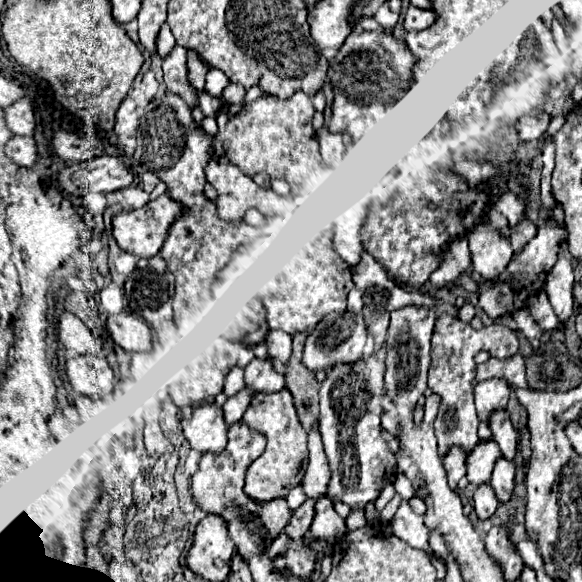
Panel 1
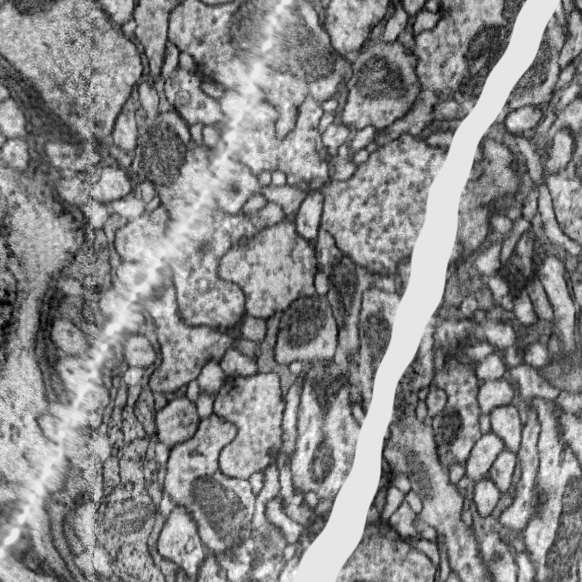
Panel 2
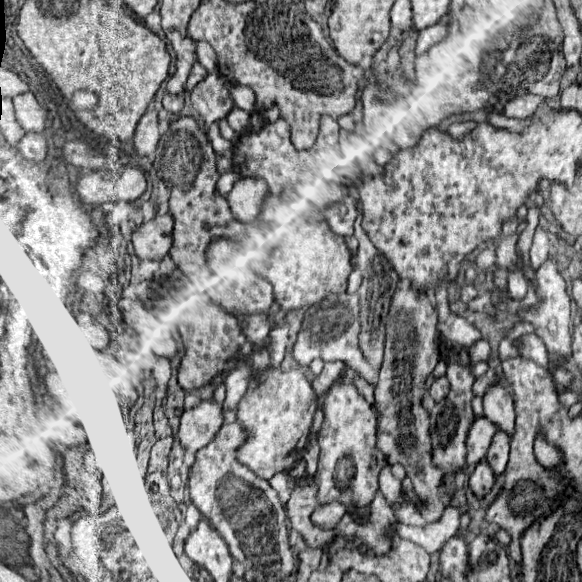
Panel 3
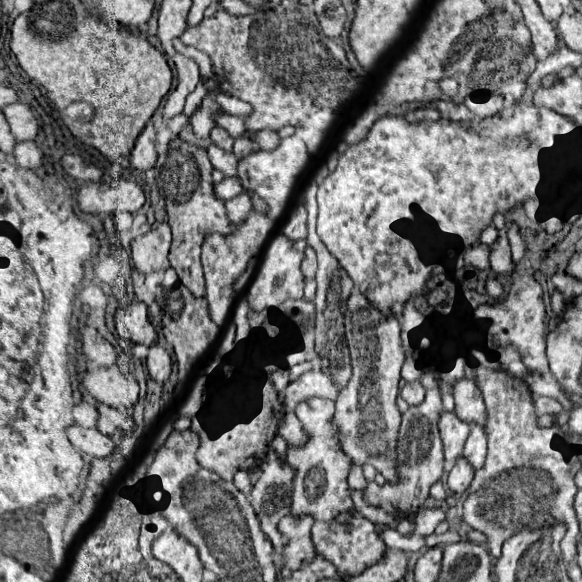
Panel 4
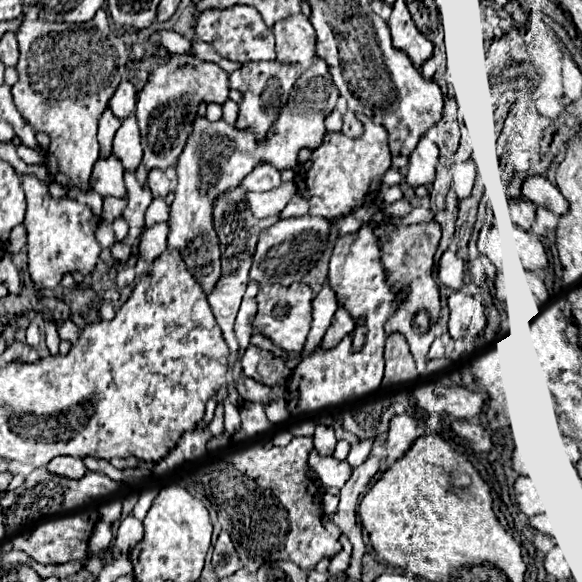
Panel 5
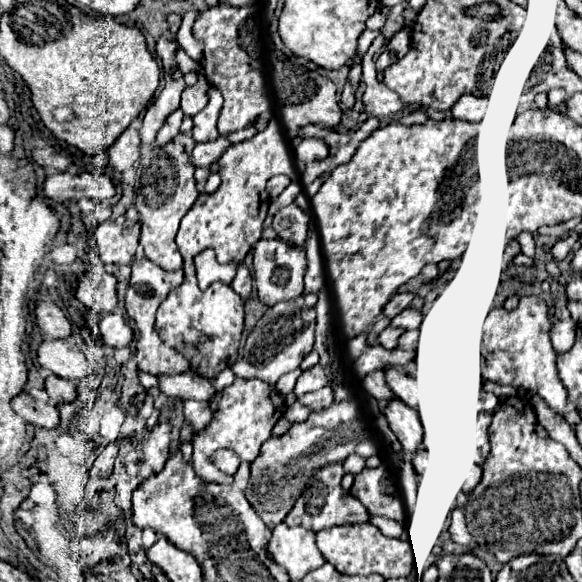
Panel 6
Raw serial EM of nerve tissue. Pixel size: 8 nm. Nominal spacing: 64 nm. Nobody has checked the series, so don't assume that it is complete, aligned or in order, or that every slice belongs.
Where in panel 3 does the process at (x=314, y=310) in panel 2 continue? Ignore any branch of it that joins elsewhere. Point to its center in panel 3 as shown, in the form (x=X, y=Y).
(x=331, y=330)

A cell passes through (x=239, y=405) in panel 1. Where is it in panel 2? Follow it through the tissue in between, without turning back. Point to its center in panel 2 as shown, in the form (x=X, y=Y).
(x=204, y=405)

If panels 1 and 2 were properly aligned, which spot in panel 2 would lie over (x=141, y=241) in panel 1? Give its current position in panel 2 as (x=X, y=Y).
(x=146, y=250)

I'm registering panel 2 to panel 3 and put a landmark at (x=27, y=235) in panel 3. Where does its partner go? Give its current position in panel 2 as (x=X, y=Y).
(x=4, y=237)

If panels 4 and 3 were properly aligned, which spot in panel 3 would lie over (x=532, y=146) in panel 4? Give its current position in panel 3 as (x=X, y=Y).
(x=558, y=144)

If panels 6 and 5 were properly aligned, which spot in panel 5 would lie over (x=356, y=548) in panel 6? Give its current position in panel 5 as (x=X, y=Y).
(x=240, y=34)

